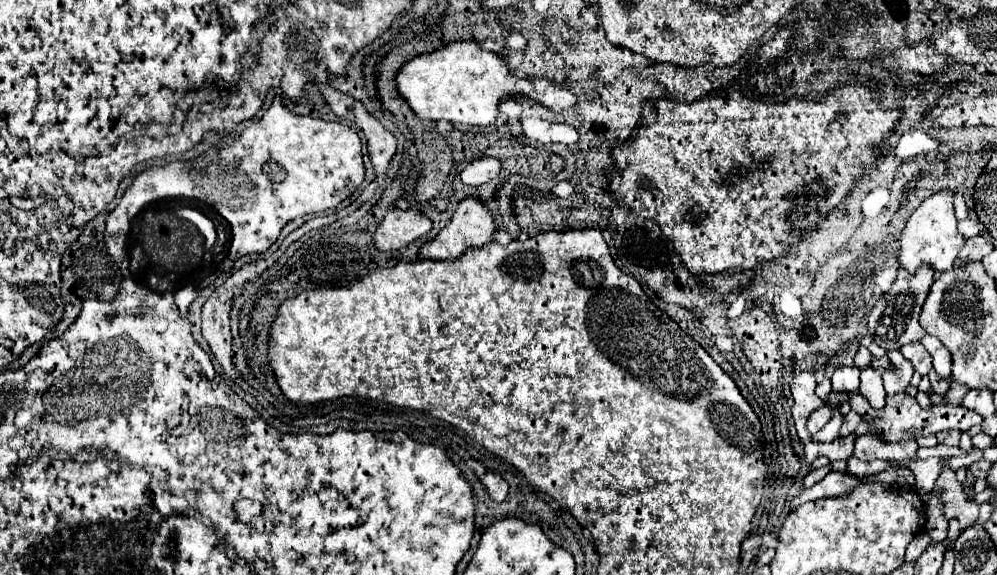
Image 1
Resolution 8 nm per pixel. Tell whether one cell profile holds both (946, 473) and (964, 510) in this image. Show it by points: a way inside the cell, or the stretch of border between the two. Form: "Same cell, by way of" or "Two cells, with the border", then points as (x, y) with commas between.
Same cell, by way of (957, 491)

